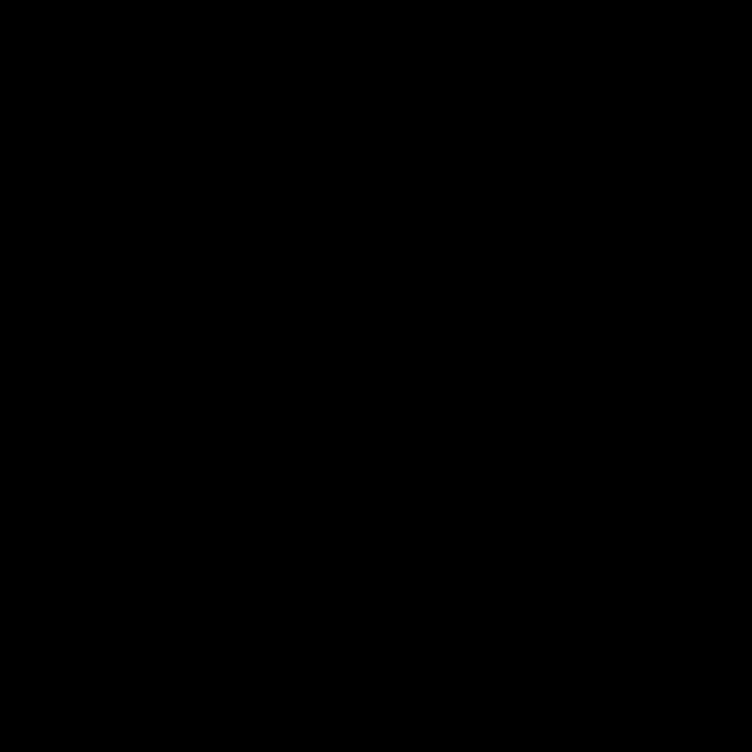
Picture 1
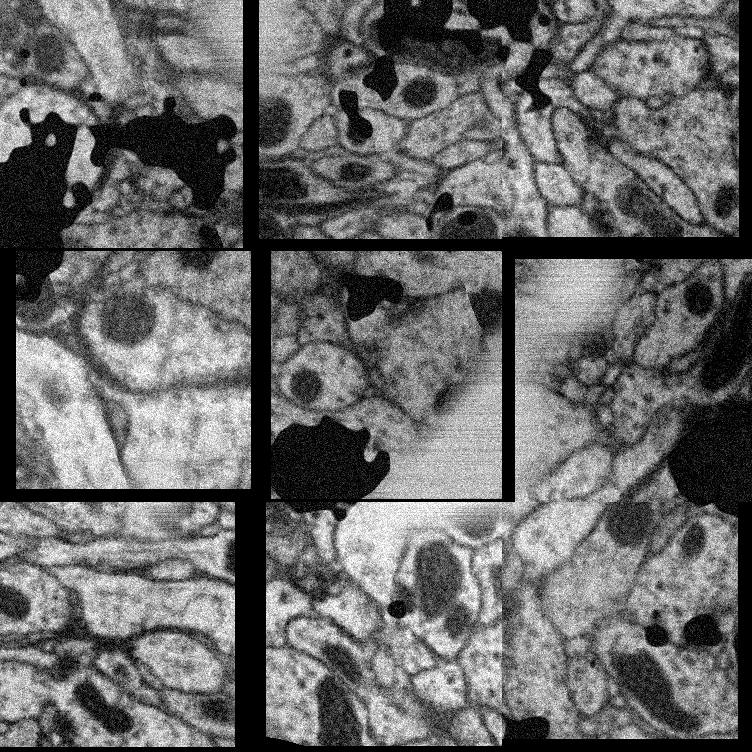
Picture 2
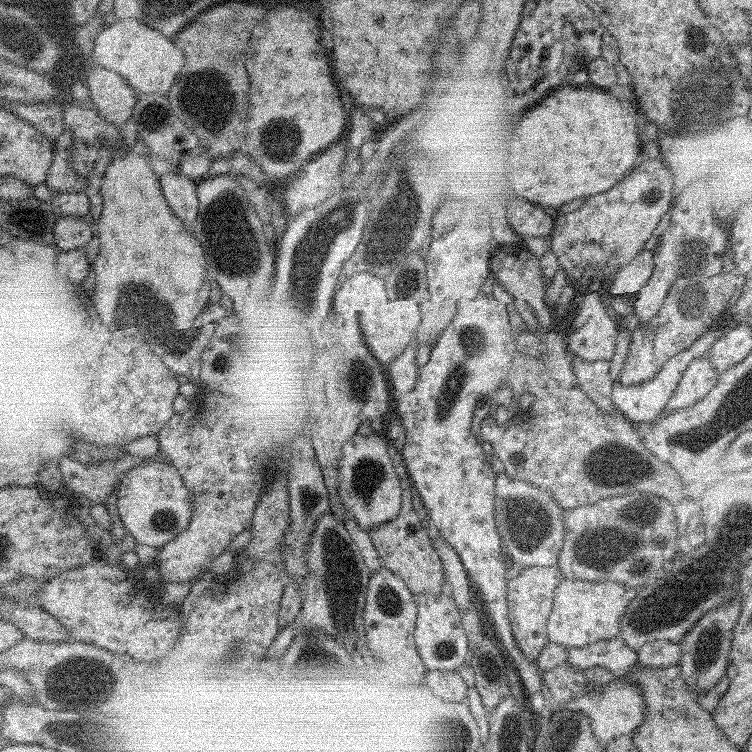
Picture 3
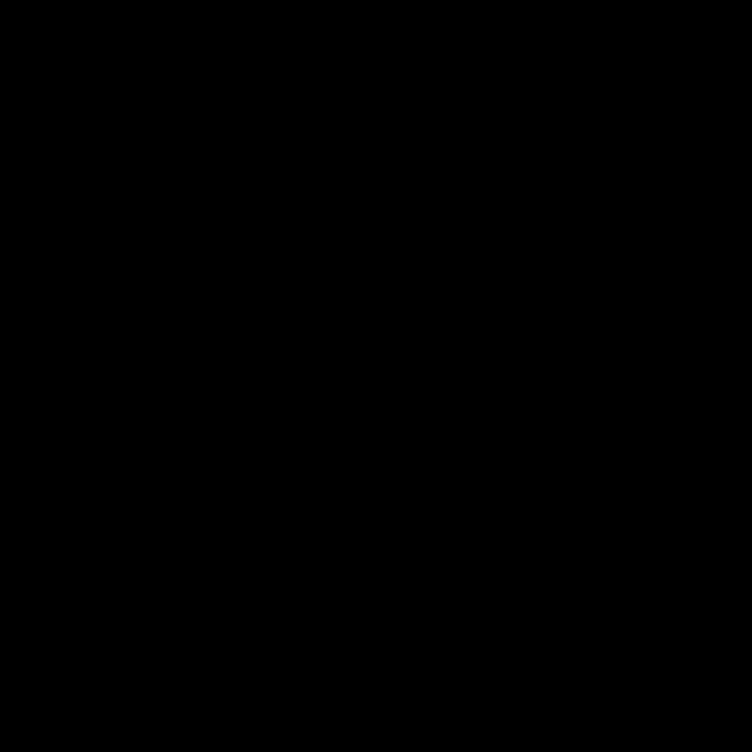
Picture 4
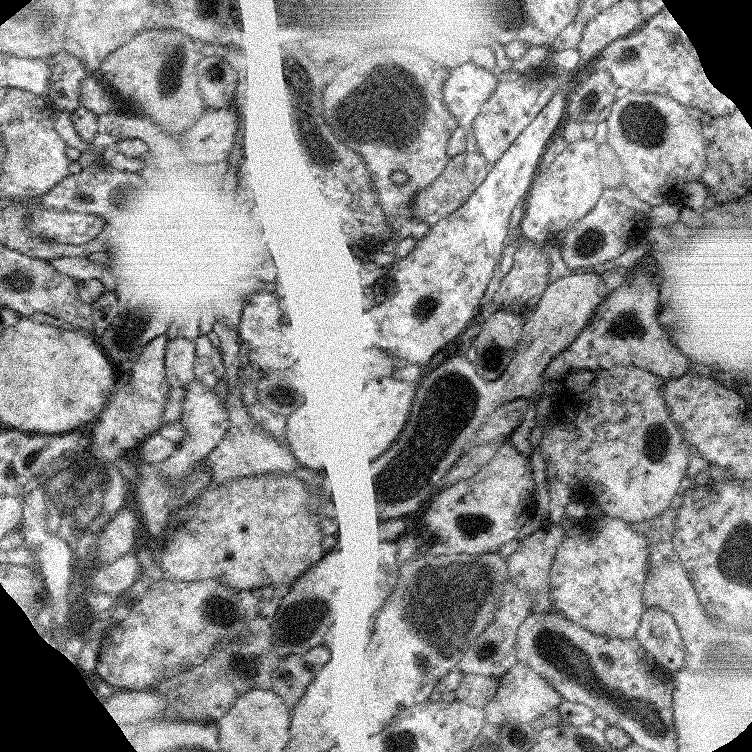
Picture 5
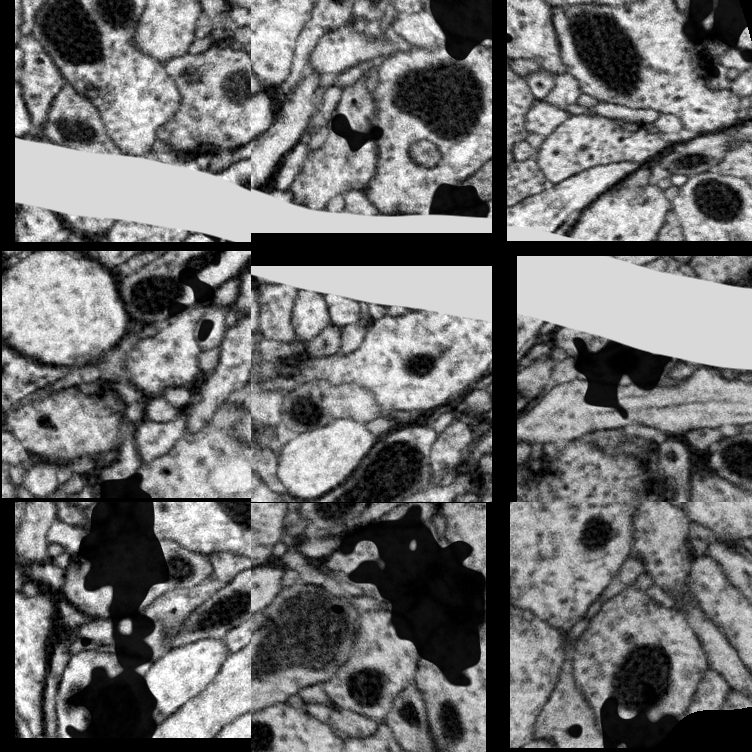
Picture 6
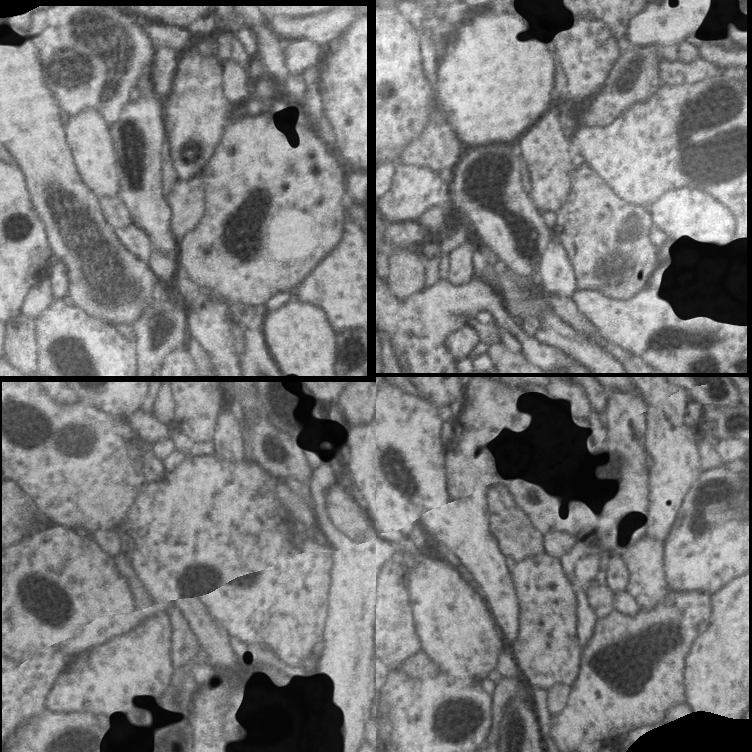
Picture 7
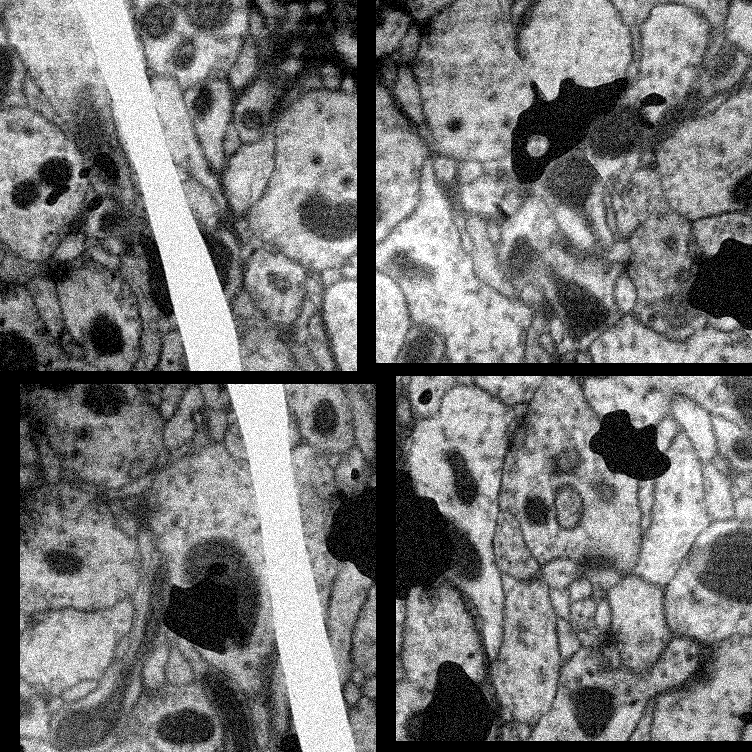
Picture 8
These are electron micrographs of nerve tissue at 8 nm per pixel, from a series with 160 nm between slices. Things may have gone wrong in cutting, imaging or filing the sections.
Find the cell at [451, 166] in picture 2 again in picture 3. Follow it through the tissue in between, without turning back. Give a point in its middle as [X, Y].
[456, 574]

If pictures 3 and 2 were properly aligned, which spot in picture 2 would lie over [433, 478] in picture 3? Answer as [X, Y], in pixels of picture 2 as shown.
[6, 659]

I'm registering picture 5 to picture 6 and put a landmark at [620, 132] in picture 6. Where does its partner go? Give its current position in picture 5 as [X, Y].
[542, 88]

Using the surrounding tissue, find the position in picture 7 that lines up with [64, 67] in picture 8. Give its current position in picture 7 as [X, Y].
[15, 118]

